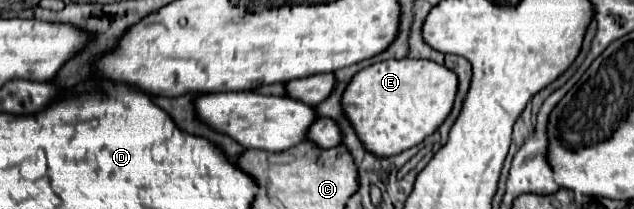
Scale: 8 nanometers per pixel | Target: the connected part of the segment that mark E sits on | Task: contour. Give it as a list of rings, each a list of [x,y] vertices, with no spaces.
[[[385,60],[357,72],[343,94],[343,110],[375,156],[395,156],[421,144],[449,116],[459,90],[457,74],[431,60]]]

